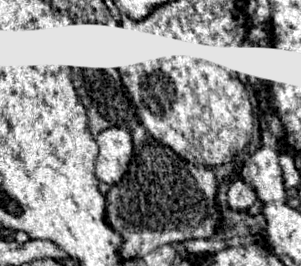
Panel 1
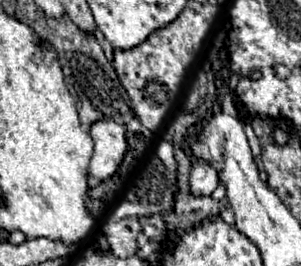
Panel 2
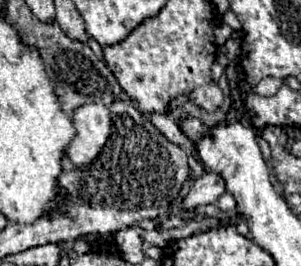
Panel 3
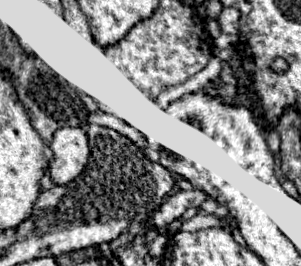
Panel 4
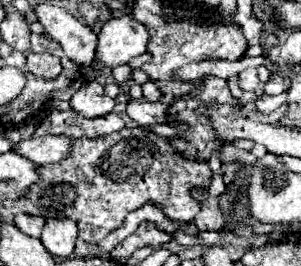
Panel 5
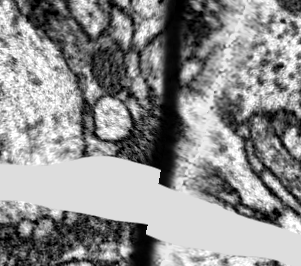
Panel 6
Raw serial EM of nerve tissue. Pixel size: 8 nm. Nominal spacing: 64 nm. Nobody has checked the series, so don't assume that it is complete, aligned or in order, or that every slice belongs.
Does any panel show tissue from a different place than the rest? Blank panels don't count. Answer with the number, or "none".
5

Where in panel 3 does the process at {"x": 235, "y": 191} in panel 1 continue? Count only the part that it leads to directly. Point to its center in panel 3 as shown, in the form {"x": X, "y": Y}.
{"x": 206, "y": 190}

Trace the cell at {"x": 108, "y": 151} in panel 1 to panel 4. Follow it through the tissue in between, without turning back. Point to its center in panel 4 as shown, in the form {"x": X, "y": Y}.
{"x": 71, "y": 154}

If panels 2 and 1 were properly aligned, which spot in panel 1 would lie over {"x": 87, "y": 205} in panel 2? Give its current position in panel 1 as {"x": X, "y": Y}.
{"x": 90, "y": 212}

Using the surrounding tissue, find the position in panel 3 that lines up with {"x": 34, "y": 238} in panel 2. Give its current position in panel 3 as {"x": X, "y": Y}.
{"x": 16, "y": 227}

